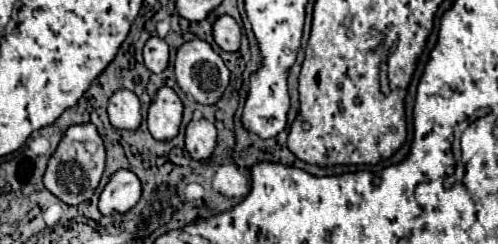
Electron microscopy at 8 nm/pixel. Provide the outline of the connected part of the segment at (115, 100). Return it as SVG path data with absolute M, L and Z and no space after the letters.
M118 90L108 100L108 116L114 128L118 130L136 130L142 122L140 100L130 90Z

